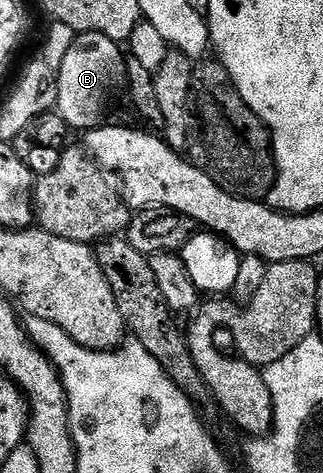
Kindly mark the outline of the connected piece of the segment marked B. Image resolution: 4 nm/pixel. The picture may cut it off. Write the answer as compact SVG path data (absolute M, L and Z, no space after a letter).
M96 32L78 33L69 46L65 58L61 58L61 66L57 70L57 102L55 108L61 118L65 118L68 129L86 130L100 127L104 123L103 115L107 112L107 103L118 88L127 83L127 66L125 52L120 41L105 38L105 34Z

